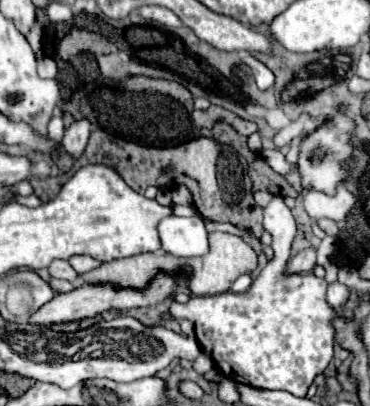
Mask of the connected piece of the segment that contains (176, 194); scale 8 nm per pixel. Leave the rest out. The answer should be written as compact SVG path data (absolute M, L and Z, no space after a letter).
M184 185L172 187L170 195L172 195L172 203L174 205L192 205L192 193Z

